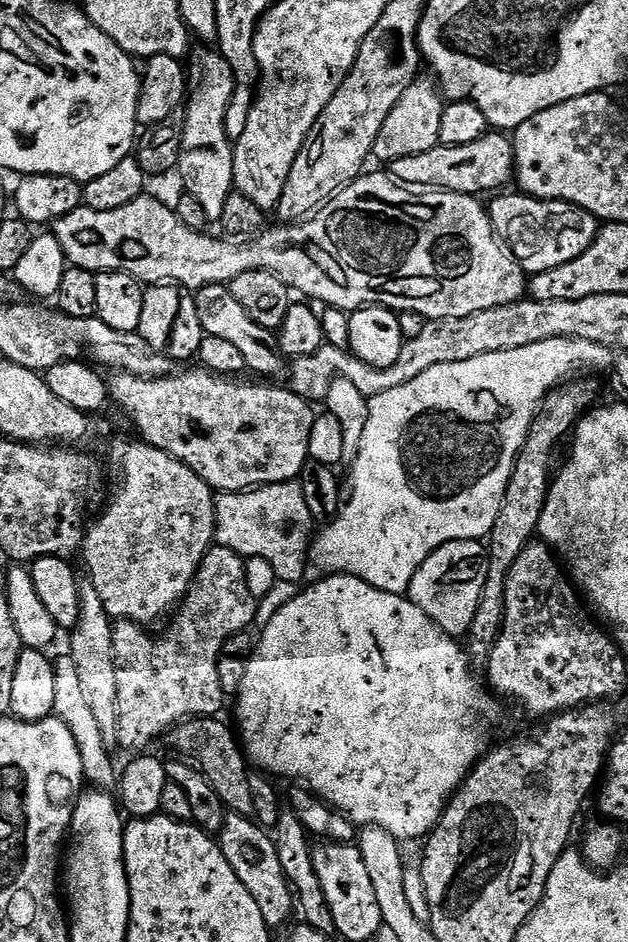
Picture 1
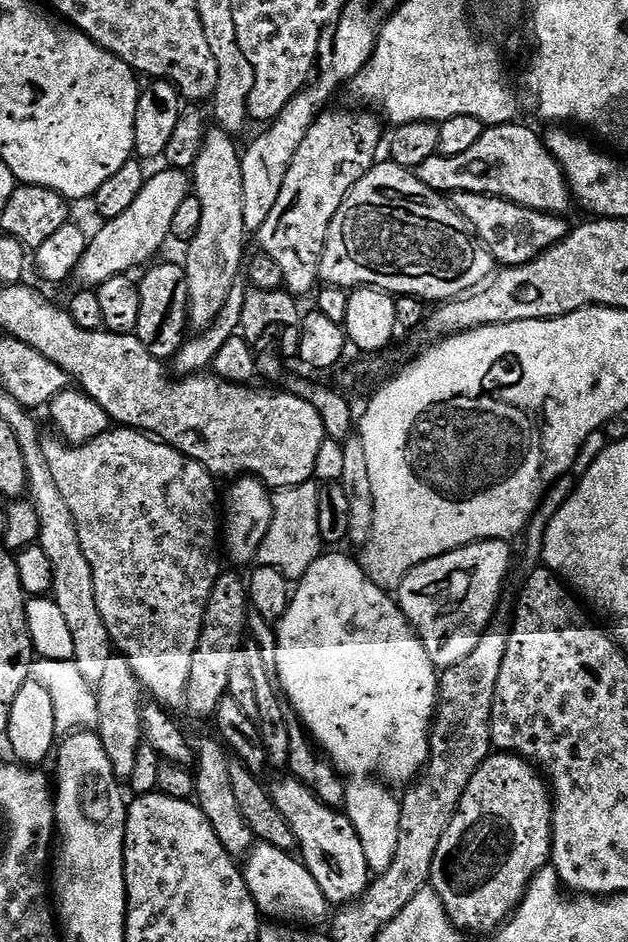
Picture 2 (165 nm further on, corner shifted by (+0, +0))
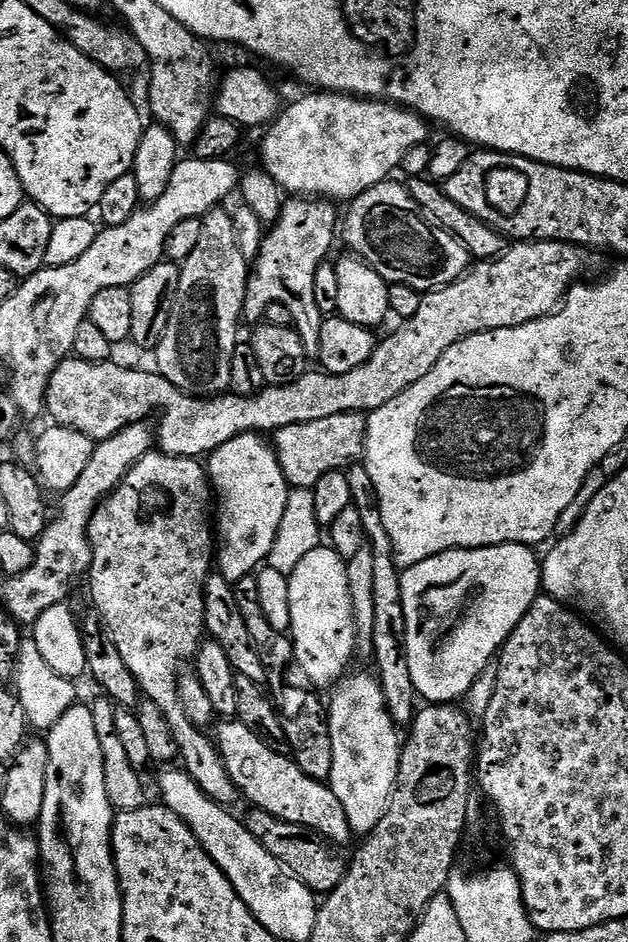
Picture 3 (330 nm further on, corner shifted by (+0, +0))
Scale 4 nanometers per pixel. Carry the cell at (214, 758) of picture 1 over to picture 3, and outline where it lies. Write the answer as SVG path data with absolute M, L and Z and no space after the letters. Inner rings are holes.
M252 808L249 813L246 823L250 834L254 834L254 838L258 838L258 842L262 842L262 846L266 846L266 850L270 850L274 858L278 858L281 866L287 872L293 872L310 891L327 894L336 889L338 882L342 882L346 871L346 860L336 853L339 851L320 833L289 820L274 818L274 814L266 814L261 808Z

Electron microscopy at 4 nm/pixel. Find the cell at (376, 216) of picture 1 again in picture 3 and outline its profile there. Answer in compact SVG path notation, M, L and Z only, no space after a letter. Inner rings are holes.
M389 178L374 187L365 190L361 196L355 196L347 205L348 213L342 216L342 244L349 253L359 256L382 277L388 285L405 284L418 293L431 292L434 288L444 288L464 275L470 267L470 257L464 247L446 230L442 230L427 219L421 212L418 202L408 193L403 183L395 184Z

